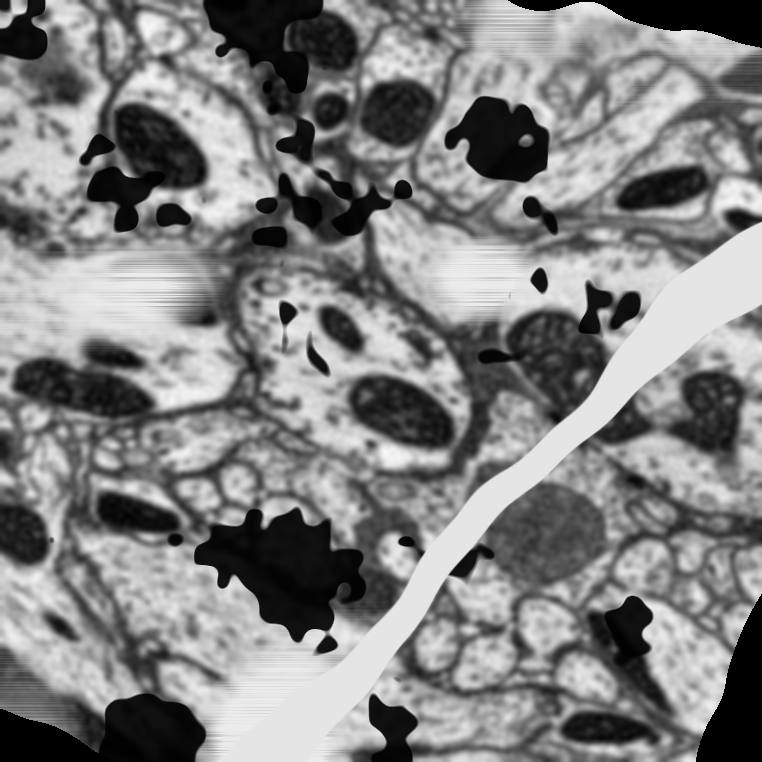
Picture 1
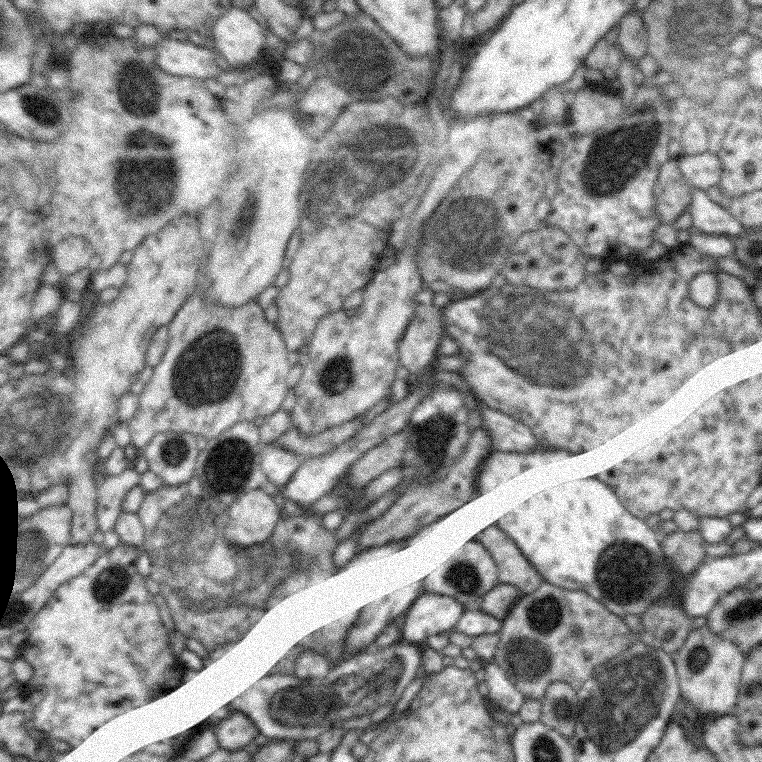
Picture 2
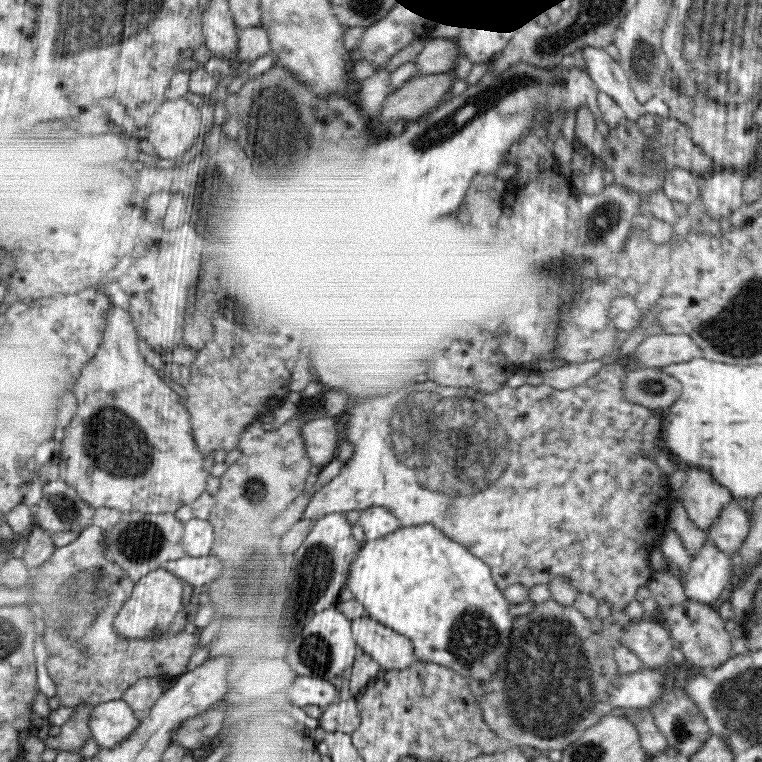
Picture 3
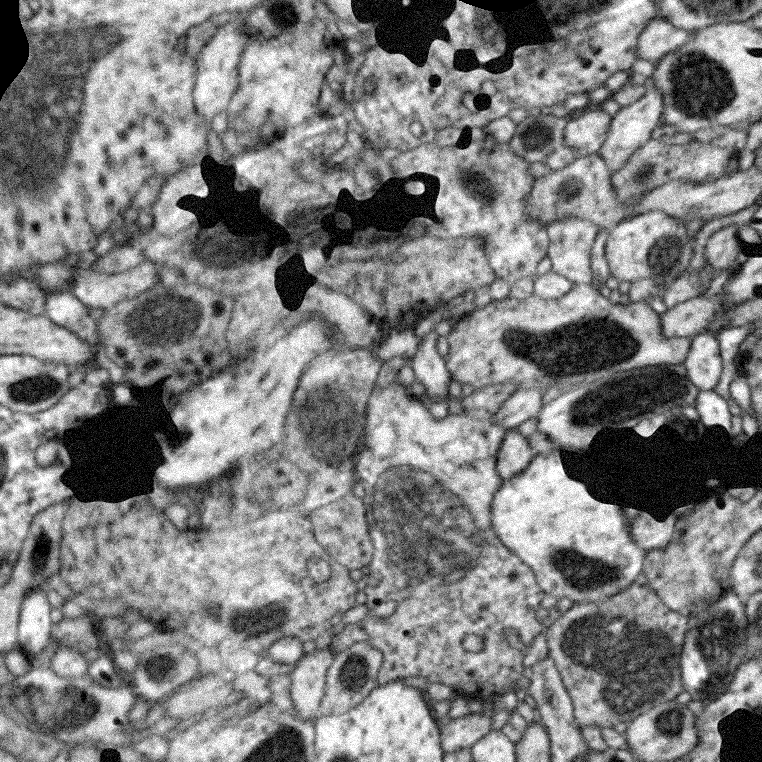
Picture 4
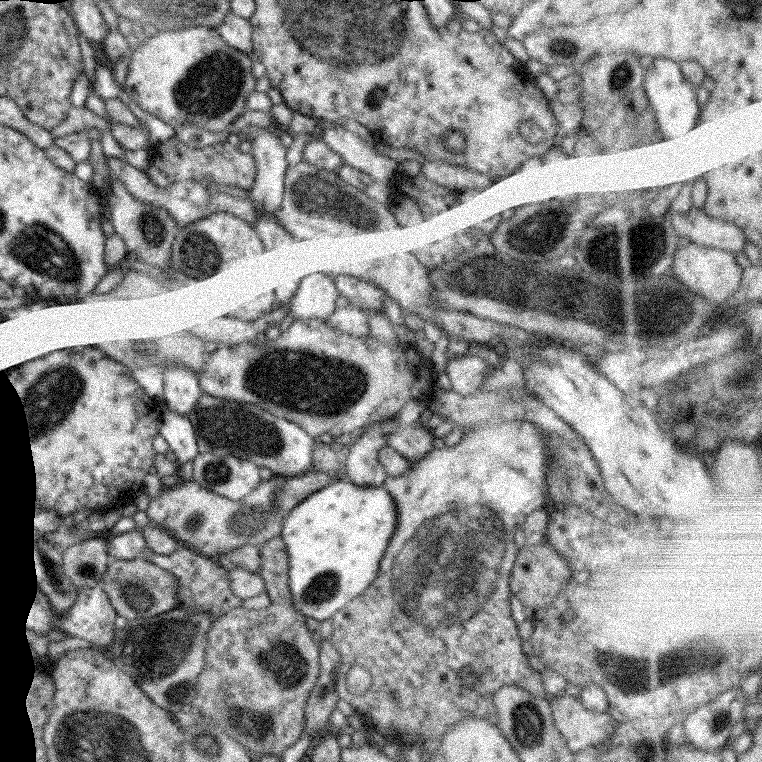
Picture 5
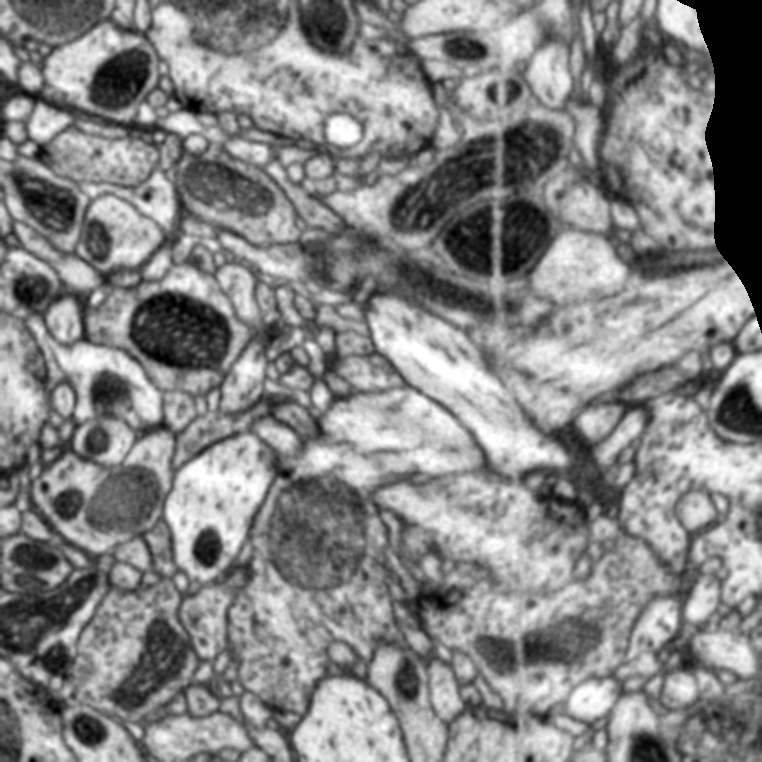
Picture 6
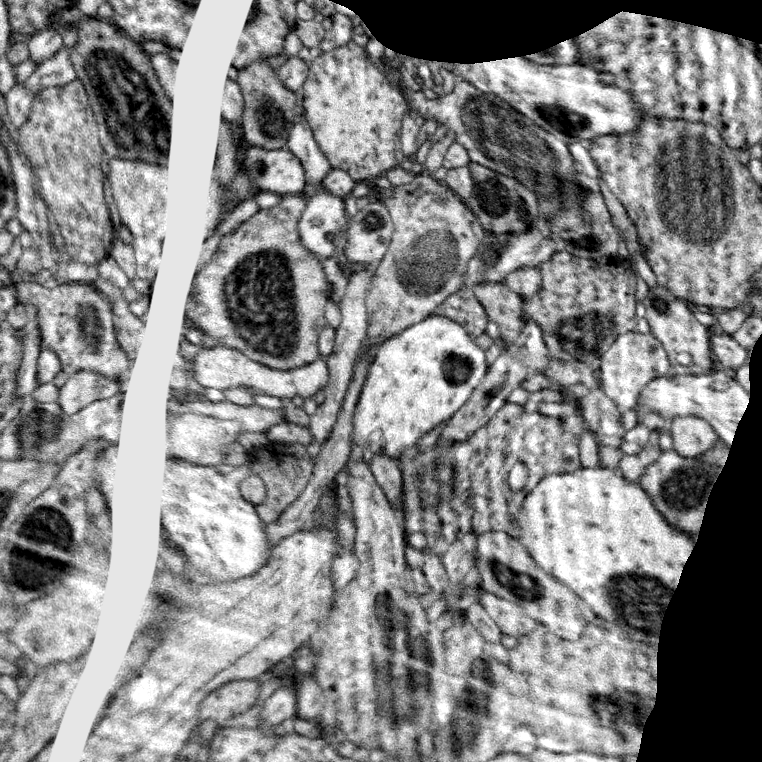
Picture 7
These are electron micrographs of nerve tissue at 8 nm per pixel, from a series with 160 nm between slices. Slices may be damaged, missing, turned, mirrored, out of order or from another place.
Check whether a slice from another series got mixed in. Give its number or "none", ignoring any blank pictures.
1

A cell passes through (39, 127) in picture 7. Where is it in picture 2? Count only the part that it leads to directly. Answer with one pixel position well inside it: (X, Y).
(212, 591)

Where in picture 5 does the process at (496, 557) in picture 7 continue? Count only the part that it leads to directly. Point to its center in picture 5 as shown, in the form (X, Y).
(526, 720)

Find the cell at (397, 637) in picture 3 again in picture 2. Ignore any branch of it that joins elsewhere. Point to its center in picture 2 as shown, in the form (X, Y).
(513, 568)

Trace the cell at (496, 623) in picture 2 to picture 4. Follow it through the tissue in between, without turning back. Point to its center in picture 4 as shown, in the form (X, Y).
(713, 409)

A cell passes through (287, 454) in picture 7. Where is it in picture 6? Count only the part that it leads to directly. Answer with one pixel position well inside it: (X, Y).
(364, 374)

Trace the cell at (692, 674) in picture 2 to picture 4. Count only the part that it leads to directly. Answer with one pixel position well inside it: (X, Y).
(669, 732)

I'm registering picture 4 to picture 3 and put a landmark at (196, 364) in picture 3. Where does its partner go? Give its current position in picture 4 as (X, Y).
(393, 240)

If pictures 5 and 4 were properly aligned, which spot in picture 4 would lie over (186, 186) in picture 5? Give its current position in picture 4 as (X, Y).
(691, 181)

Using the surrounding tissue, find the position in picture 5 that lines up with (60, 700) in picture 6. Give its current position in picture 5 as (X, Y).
(196, 724)

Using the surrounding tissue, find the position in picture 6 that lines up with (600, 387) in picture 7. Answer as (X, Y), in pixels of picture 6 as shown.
(214, 702)

